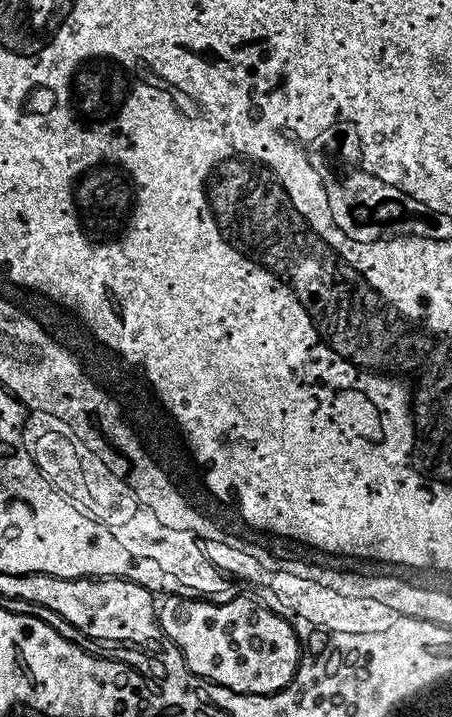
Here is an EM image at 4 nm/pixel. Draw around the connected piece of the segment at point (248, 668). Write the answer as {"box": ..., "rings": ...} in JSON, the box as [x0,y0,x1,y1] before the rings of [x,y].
{"box":[158,595,302,698],"rings":[[[169,595],[163,600],[158,608],[163,632],[171,638],[174,646],[178,646],[184,659],[184,667],[189,668],[202,679],[227,688],[229,693],[239,694],[241,697],[268,698],[282,691],[294,678],[302,655],[301,637],[297,636],[296,631],[293,630],[291,619],[285,618],[268,604],[259,605],[250,596],[221,603]]]}

